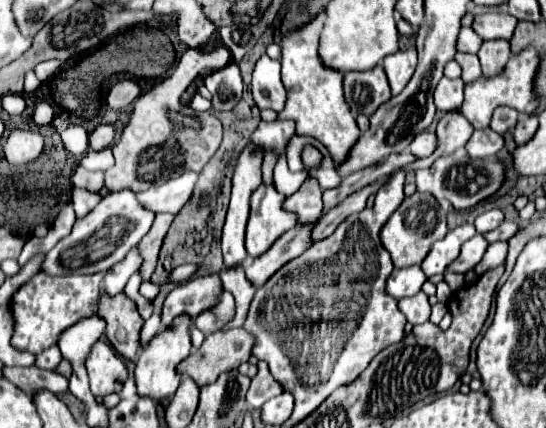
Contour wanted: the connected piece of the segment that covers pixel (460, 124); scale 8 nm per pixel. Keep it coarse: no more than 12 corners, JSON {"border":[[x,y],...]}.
{"border":[[446,113],[436,127],[438,153],[404,169],[422,169],[430,159],[468,143],[474,127],[462,113]]}

